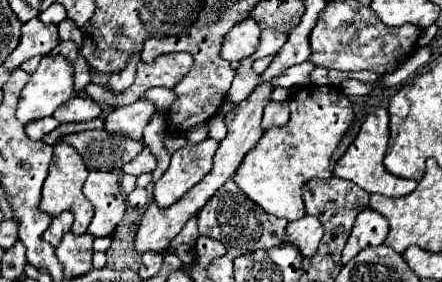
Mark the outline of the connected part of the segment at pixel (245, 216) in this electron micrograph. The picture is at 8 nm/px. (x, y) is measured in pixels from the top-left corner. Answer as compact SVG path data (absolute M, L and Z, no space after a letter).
M228 179L222 189L208 201L208 205L198 213L198 229L200 235L218 239L228 247L228 253L222 257L224 261L232 261L238 255L258 251L258 249L270 249L282 243L282 235L286 229L286 219L272 217L264 213L256 203L252 203L240 189L238 185Z

